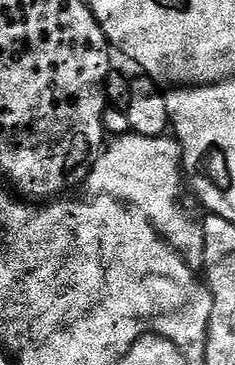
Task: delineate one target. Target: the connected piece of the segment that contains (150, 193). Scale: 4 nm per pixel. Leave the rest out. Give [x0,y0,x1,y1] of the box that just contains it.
[87,132,205,267]

